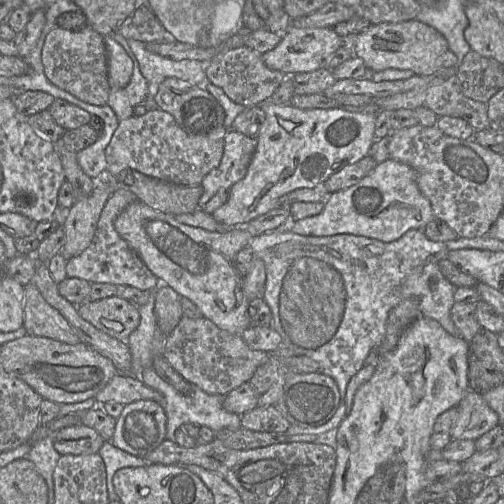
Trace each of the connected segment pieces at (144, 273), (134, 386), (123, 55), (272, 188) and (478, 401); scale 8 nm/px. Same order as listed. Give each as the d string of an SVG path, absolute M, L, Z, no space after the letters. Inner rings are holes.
M114 183L115 189L108 198L97 223L94 237L91 244L78 256L75 256L66 262L66 274L69 278L80 278L92 283L109 283L114 285L127 285L143 291L155 291L161 284L159 279L147 268L141 258L129 246L129 244L117 233L114 222L119 214L131 203L137 201L134 193L126 188L118 188Z
M116 374L94 398L96 405L117 402L127 405L137 400L153 400L162 406L162 395L133 375Z
M104 36L108 58L108 82L110 86L124 88L133 72L133 61L125 49L110 36Z
M264 102L260 105L260 108L265 113L265 123L261 129L260 134L257 137L257 147L255 153L251 159L250 165L248 167L247 173L243 179L236 182L229 190L228 190L228 200L227 202L216 209L211 216L219 223L226 226L234 226L236 224L245 224L252 221L255 218L258 218L261 215L268 213L269 211L277 208L277 207L288 207L288 206L280 206L280 198L284 195L290 193L299 188L313 188L317 184L323 184L323 182L329 178L332 174L341 170L346 165L352 164L360 160L369 154L370 148L373 144L374 140L374 130L375 130L375 120L376 115L373 114L361 114L361 113L353 113L348 112L343 108L332 108L332 109L298 109L290 104L285 105L277 105L271 102Z
M468 390L456 406L456 418L450 430L451 439L476 440L497 425L498 416L482 394Z

